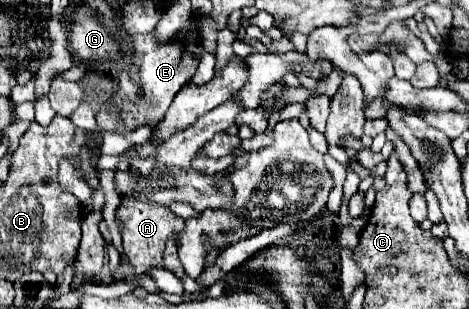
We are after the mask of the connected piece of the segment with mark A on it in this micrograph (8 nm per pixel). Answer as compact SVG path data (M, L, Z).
M125 197L121 199L121 207L117 211L119 219L125 223L123 229L123 249L129 257L135 273L140 274L140 262L163 263L163 253L167 247L167 241L173 239L179 245L181 231L185 227L185 221L169 211L169 207L159 205L155 201L145 201L137 197Z

